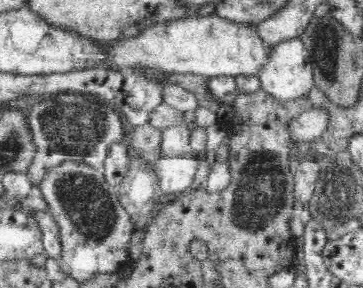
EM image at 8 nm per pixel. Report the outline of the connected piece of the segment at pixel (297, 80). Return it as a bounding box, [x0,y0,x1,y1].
[262,38,315,101]

